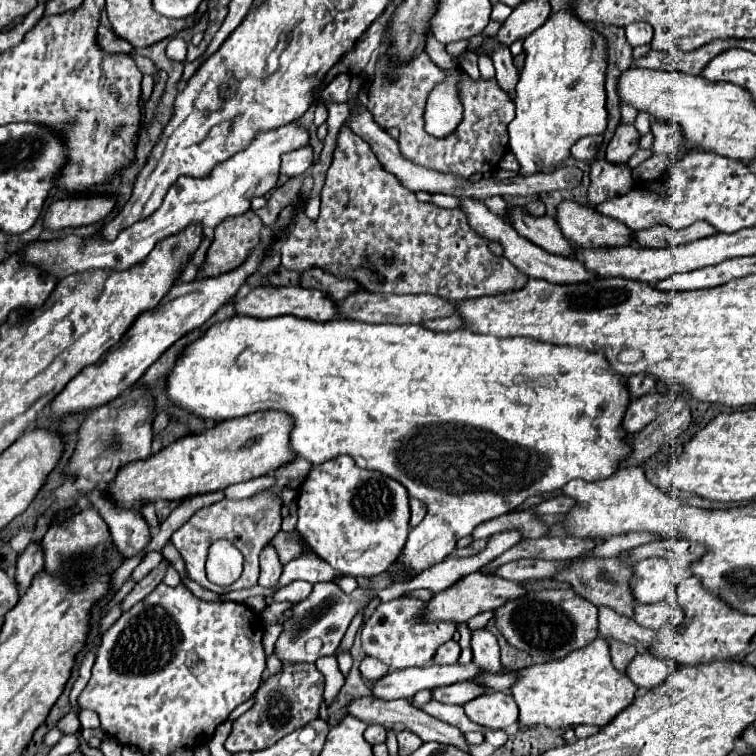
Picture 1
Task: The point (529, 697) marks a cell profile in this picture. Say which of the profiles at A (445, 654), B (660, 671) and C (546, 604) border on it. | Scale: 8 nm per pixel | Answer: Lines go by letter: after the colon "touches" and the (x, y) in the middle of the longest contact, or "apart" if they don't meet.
A: apart
B: touches (632, 681)
C: touches (573, 651)

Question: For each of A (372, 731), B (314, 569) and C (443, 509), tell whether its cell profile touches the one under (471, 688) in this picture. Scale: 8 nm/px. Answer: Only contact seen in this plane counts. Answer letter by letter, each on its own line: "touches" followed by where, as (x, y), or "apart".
A: apart
B: apart
C: apart

